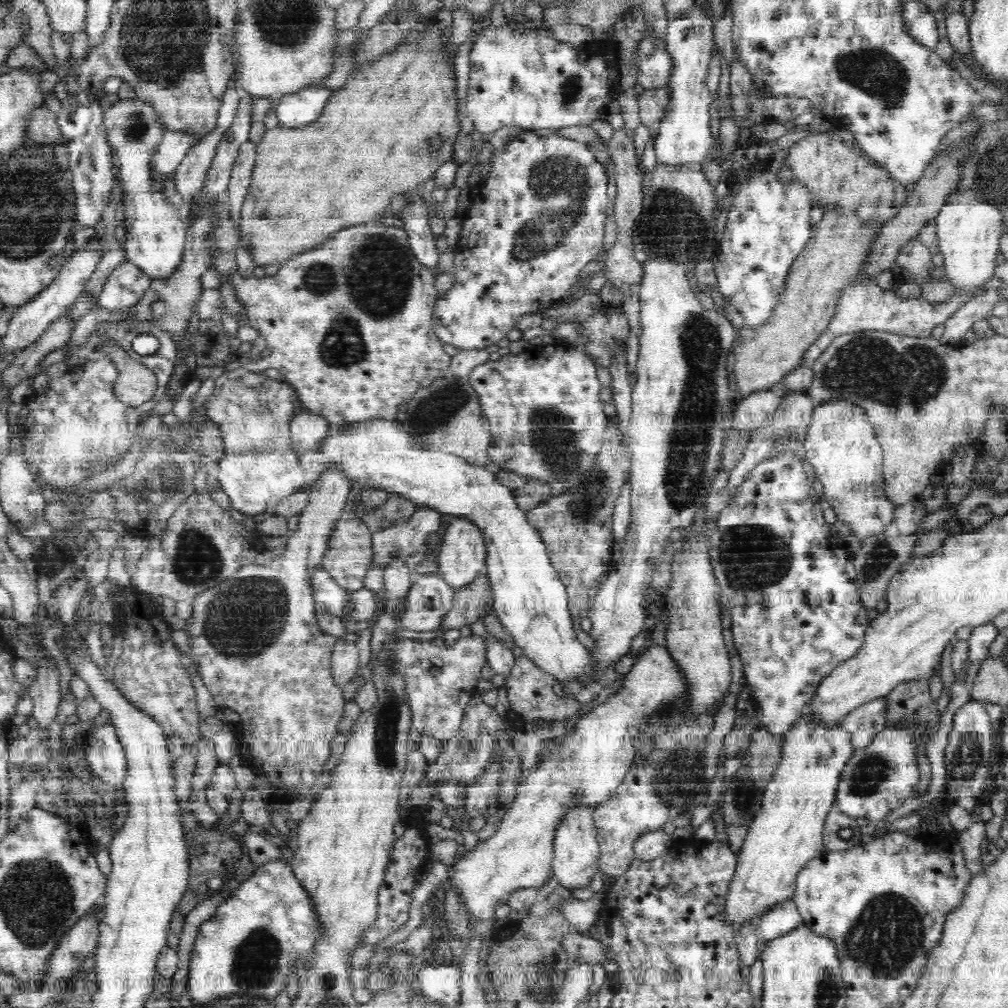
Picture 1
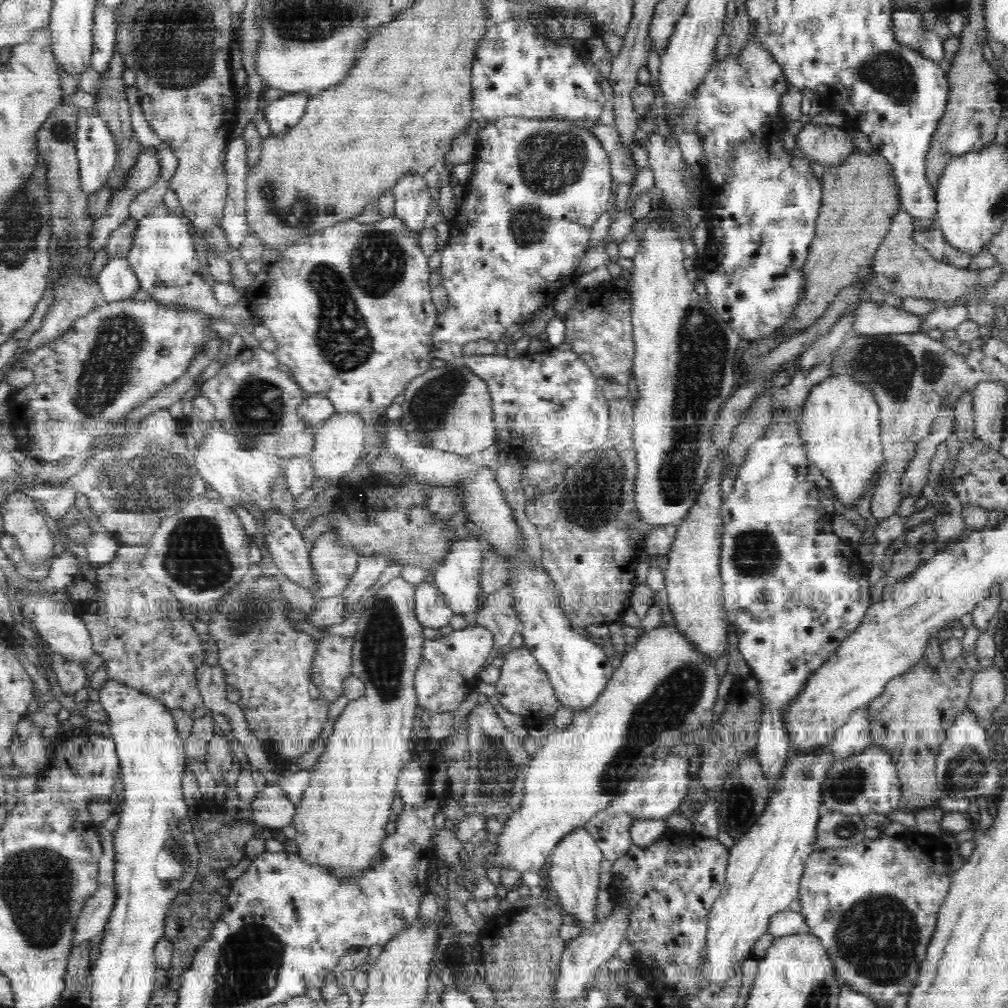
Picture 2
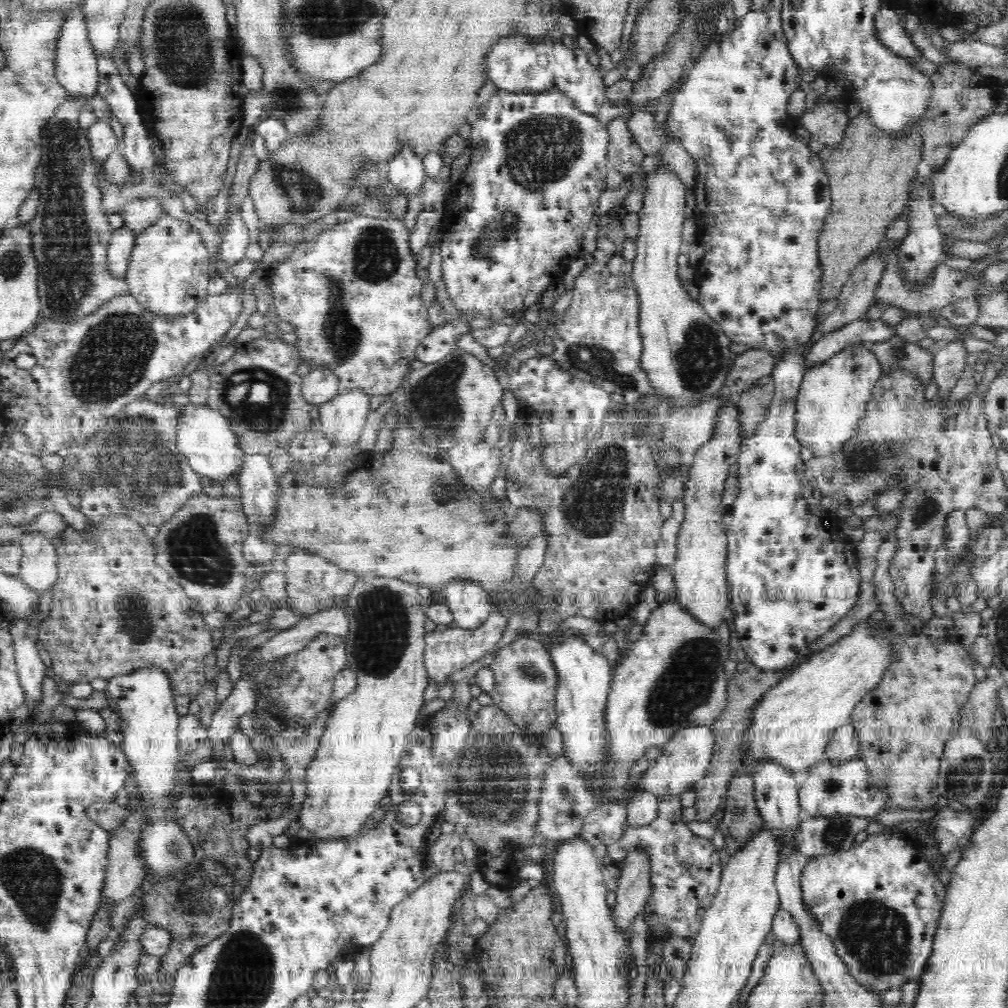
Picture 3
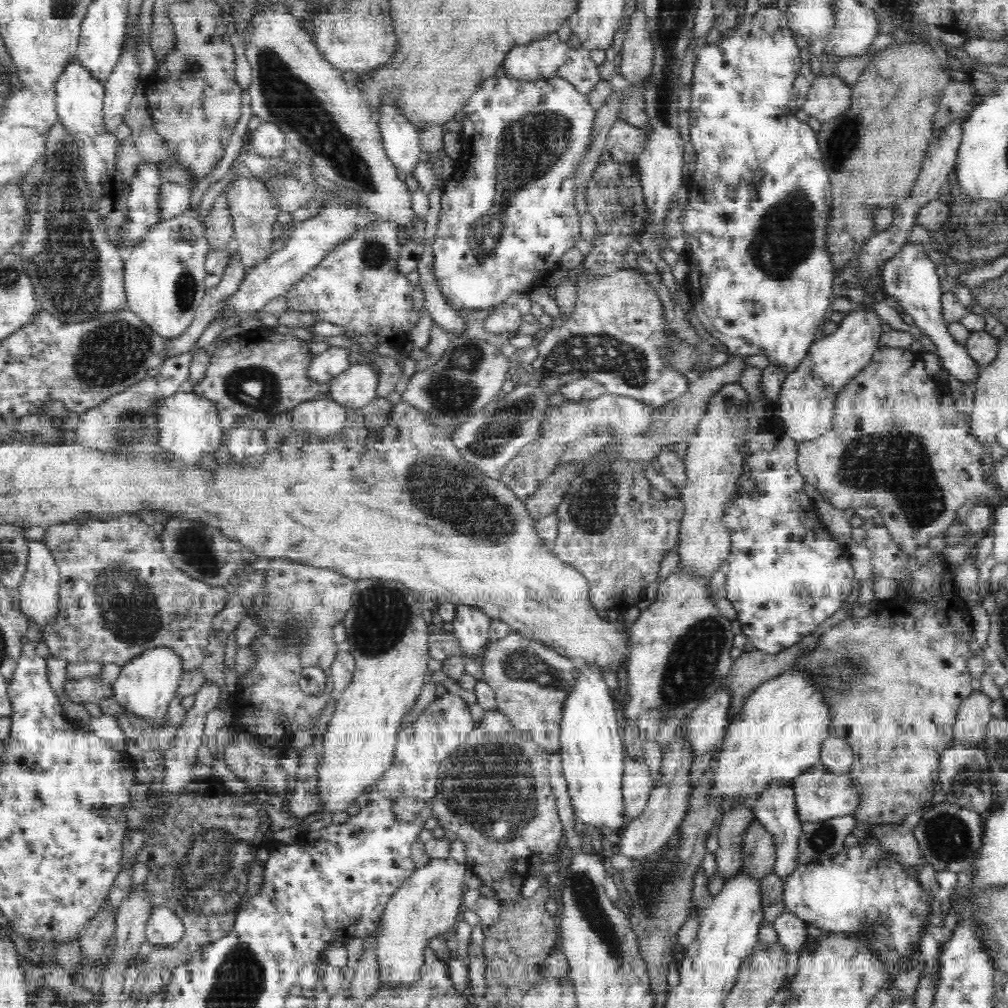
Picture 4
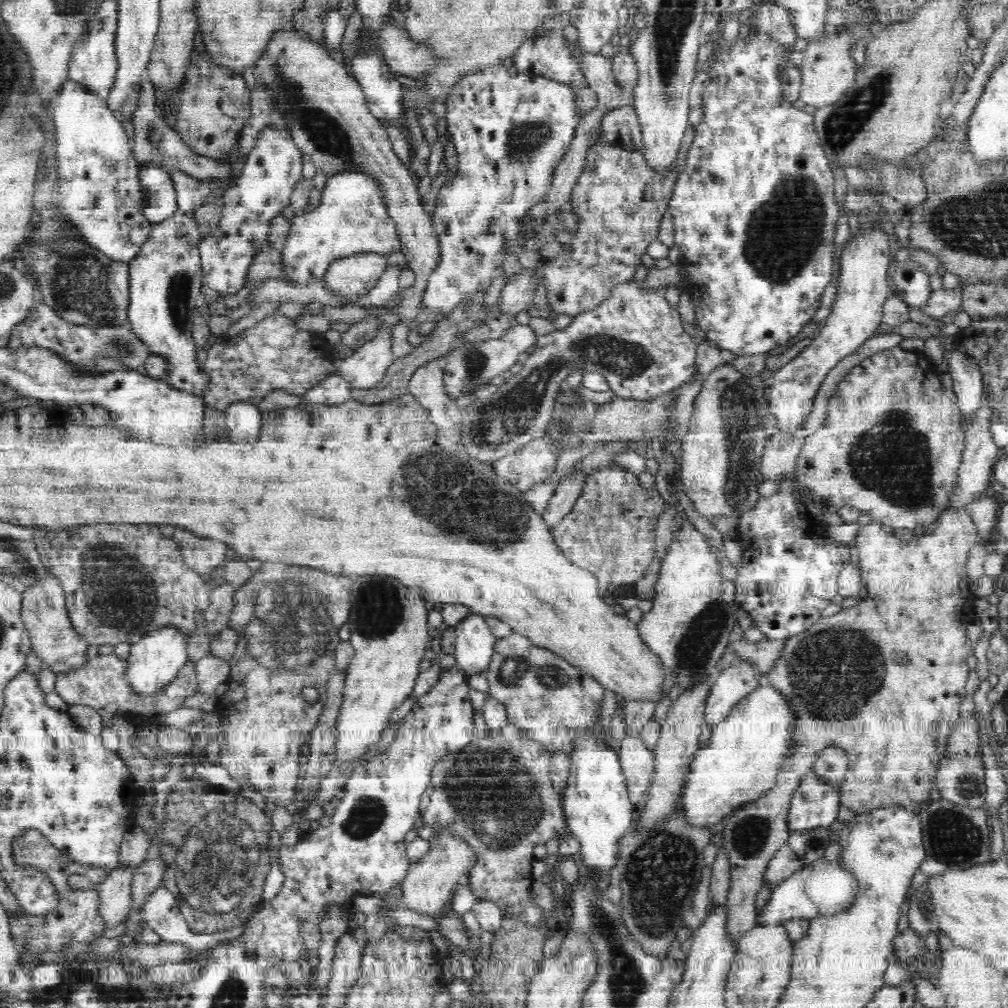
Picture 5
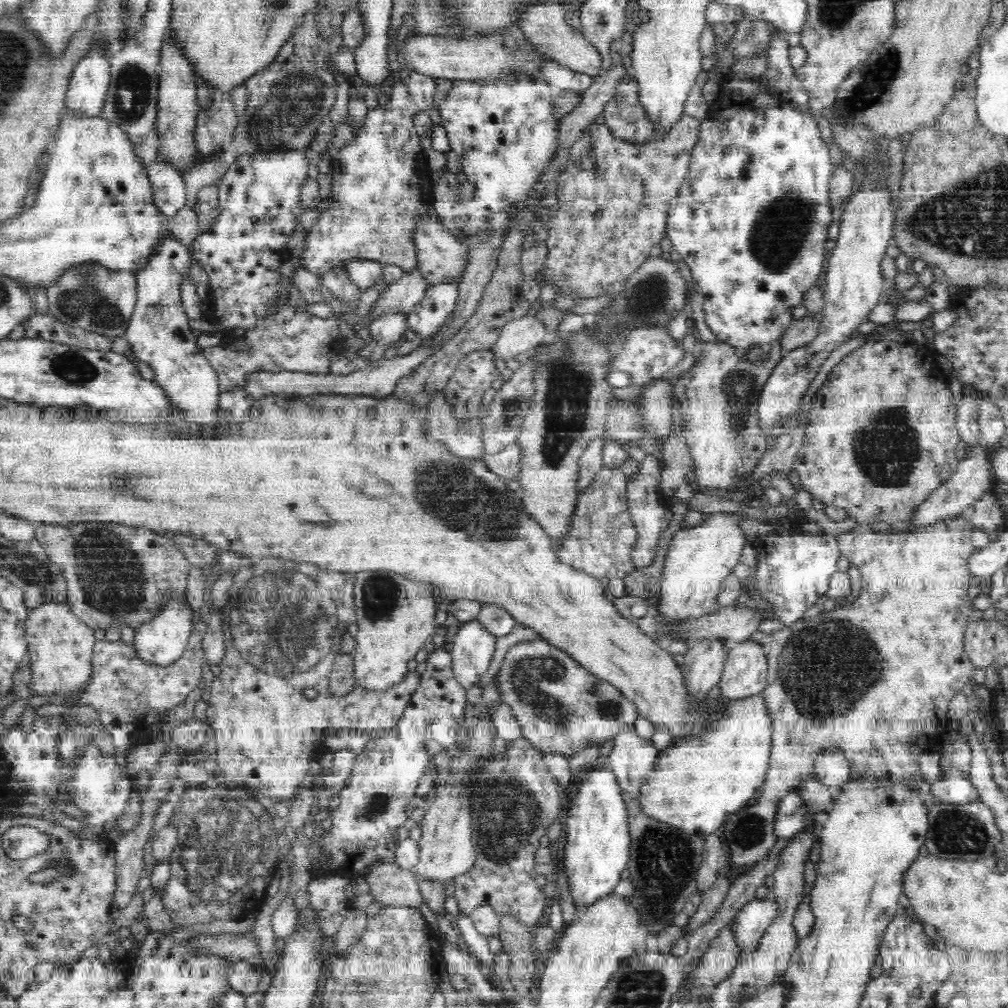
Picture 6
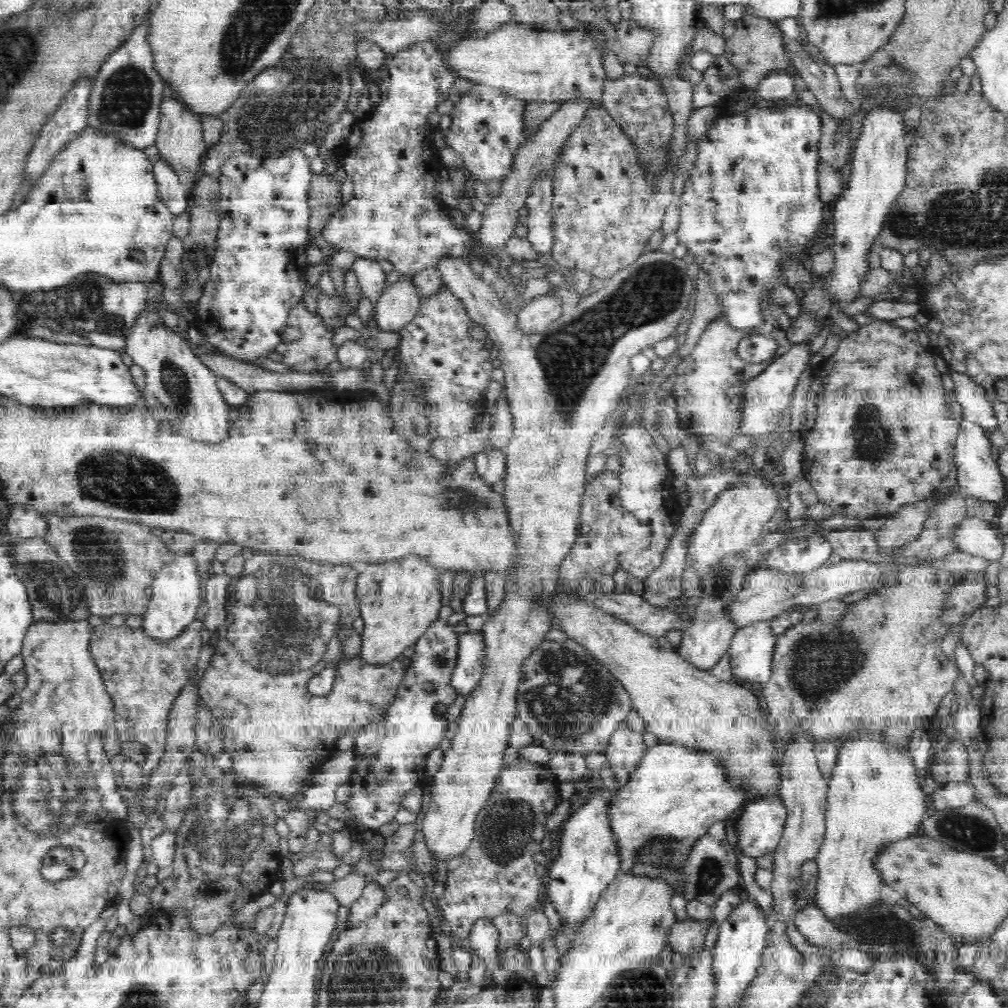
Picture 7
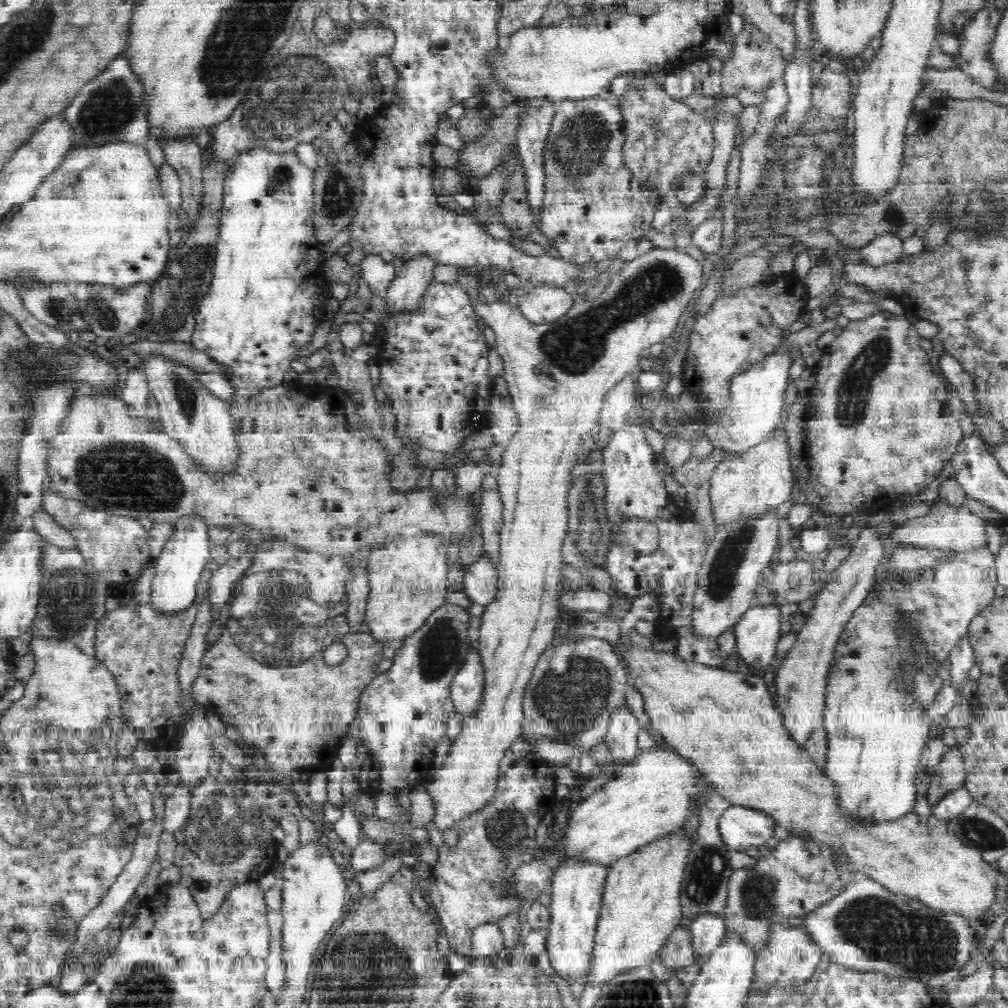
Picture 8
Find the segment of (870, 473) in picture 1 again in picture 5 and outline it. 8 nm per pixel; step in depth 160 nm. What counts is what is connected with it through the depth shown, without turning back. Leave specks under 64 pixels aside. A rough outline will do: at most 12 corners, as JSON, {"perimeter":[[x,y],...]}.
{"perimeter":[[868,228],[840,260],[838,298],[811,343],[770,378],[782,432],[876,335],[892,296],[888,240]]}

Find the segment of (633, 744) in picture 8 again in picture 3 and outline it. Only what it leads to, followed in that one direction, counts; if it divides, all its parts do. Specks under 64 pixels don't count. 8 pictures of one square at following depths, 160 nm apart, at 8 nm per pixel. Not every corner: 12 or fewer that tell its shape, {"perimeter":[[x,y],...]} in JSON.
{"perimeter":[[628,794],[626,820],[632,827],[658,818],[659,797]]}

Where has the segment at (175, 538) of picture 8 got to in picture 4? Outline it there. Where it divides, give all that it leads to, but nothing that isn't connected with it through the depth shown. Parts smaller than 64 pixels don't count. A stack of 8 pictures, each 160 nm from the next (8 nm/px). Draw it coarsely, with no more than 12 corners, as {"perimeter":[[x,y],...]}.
{"perimeter":[[156,646],[126,662],[114,700],[128,713],[167,724],[182,659]]}

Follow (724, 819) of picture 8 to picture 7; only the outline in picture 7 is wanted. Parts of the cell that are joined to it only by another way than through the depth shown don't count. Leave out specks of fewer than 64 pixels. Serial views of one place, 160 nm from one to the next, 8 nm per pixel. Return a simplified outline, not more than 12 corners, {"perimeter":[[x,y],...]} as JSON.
{"perimeter":[[778,796],[746,803],[737,852],[773,853],[787,812]]}

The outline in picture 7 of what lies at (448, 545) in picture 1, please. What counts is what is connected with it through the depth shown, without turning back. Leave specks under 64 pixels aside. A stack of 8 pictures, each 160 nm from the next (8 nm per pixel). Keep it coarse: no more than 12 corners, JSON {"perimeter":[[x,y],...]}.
{"perimeter":[[481,631],[459,637],[451,678],[468,696],[482,678],[486,650]]}

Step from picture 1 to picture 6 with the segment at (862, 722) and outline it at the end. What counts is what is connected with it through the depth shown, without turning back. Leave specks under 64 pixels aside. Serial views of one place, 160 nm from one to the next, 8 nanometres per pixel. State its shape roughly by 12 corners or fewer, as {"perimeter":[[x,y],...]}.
{"perimeter":[[840,750],[821,752],[815,777],[826,786],[849,780],[849,763]]}

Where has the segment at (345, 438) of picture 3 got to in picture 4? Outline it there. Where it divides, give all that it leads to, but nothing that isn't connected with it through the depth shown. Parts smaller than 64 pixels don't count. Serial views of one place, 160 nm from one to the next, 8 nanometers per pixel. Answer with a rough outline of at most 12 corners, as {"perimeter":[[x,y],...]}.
{"perimeter":[[350,364],[330,380],[328,397],[360,412],[377,397],[378,372]]}

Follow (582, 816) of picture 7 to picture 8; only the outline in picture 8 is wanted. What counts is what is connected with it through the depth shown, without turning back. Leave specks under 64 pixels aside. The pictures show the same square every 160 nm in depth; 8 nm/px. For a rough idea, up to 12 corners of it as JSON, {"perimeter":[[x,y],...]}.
{"perimeter":[[562,863],[545,944],[561,978],[594,972],[608,868]]}

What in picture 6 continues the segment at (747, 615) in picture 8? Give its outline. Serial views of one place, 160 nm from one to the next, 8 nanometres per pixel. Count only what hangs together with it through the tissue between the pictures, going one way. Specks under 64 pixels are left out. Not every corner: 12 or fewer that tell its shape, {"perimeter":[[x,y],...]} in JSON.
{"perimeter":[[763,645],[729,649],[721,700],[760,695],[768,682]]}

